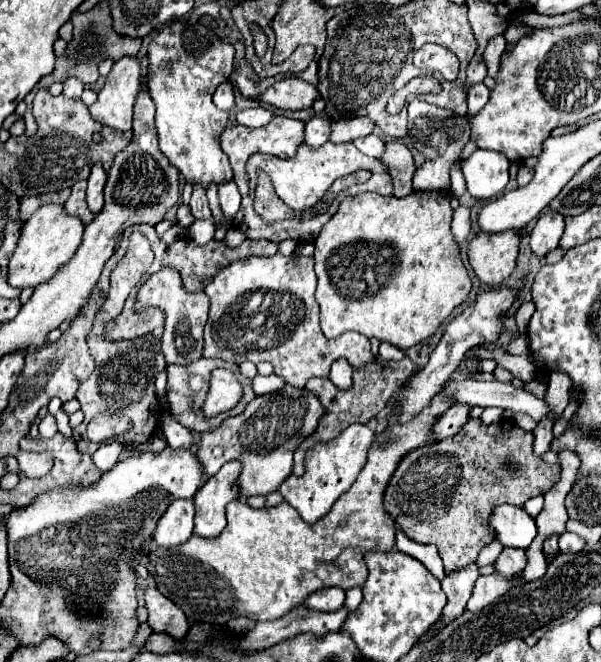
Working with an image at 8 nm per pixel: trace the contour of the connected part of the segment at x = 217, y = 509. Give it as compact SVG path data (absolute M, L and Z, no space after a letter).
M227 462L197 490L193 534L209 540L221 534L221 530L225 528L225 506L239 498L235 486L239 470L239 462Z

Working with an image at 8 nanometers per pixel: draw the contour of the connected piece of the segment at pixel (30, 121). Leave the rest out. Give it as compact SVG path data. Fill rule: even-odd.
M35 90L25 98L25 102L27 102L27 112L25 112L25 116L23 116L23 120L25 120L25 124L27 124L27 136L31 136L31 134L35 134L37 132L37 122L35 122L35 118L33 118L33 114L31 114L31 98L33 98L33 94L35 94Z

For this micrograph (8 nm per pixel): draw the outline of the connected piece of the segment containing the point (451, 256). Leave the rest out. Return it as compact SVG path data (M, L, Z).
M437 190L437 192L413 192L405 198L395 198L395 196L381 196L375 192L365 192L365 194L357 194L353 198L347 198L341 202L337 214L323 226L321 234L315 240L315 272L319 278L317 284L317 292L315 298L321 304L321 330L327 338L337 338L343 332L355 330L359 334L365 334L367 338L377 338L381 342L389 342L401 350L407 350L415 344L419 344L425 338L431 338L437 328L453 314L453 310L463 304L471 292L471 278L463 266L461 254L457 244L453 242L453 234L451 234L451 218L453 218L453 208L451 208L451 194L445 190Z

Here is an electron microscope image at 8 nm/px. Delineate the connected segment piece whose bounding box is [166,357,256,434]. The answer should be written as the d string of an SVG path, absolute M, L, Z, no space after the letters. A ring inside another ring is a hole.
M200 358L199 360L192 362L187 366L168 364L166 367L167 372L167 394L169 394L169 408L171 408L171 414L173 418L183 424L185 428L191 428L199 434L207 432L207 430L213 430L215 426L219 426L227 416L235 416L241 414L247 404L256 397L253 391L252 381L244 377L240 371L239 366L222 359L212 358ZM216 368L225 368L235 374L237 380L243 386L243 398L235 408L219 414L219 416L213 416L213 418L207 418L203 414L203 402L205 402L205 396L207 396L207 388L209 388L209 378L211 372Z

